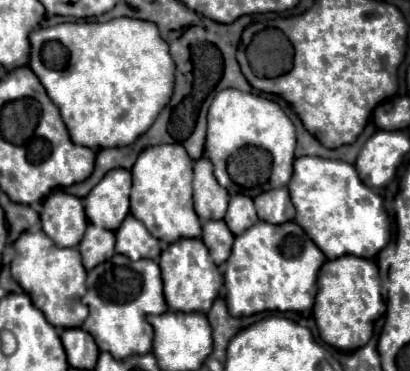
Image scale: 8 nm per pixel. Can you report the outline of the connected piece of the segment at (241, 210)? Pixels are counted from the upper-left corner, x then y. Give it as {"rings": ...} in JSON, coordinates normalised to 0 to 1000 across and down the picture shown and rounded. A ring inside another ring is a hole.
{"rings":[[[600,526],[561,531],[556,569],[546,580],[546,601],[556,606],[556,617],[571,633],[585,633],[605,612],[615,612],[624,596],[629,596],[629,580],[624,580],[624,563],[620,563],[620,547],[610,531],[600,531]]]}

